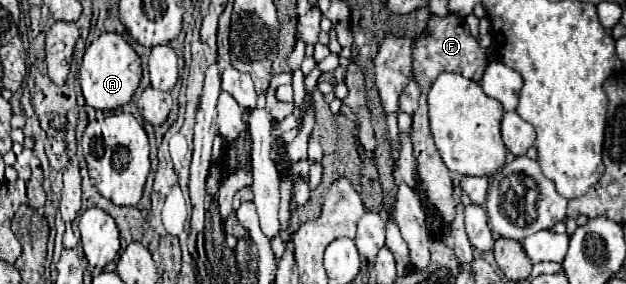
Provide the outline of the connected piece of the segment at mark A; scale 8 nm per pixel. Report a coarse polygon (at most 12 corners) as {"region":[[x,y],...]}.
{"region":[[118,33],[86,47],[80,85],[96,111],[124,107],[140,57]]}

